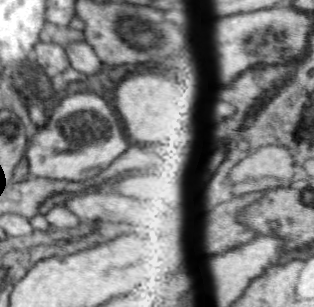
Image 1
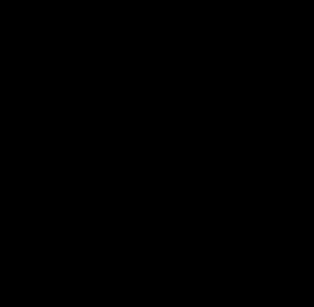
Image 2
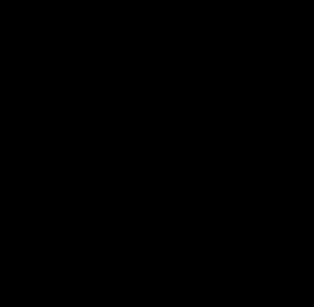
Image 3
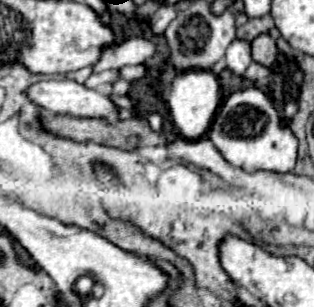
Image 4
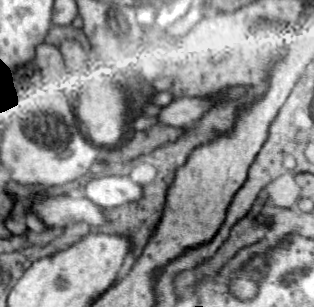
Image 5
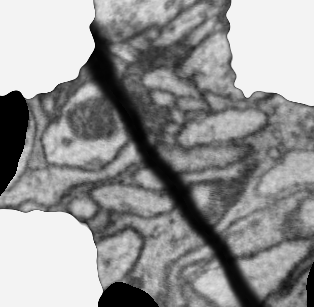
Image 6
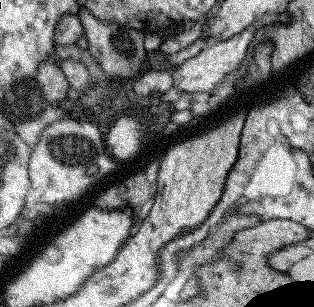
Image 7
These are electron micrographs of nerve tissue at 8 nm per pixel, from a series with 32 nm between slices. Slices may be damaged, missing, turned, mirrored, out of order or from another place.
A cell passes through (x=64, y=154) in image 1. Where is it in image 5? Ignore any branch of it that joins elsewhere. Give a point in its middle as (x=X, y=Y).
(x=44, y=147)

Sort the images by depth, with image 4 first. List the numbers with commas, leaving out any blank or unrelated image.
4, 6, 1, 5, 7

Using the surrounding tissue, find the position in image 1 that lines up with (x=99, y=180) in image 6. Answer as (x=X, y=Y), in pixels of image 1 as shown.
(x=85, y=190)

